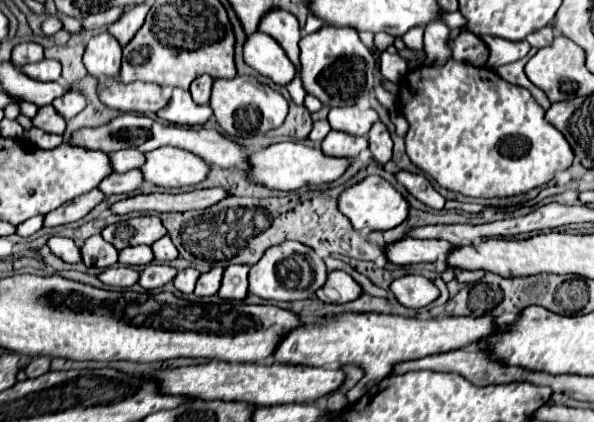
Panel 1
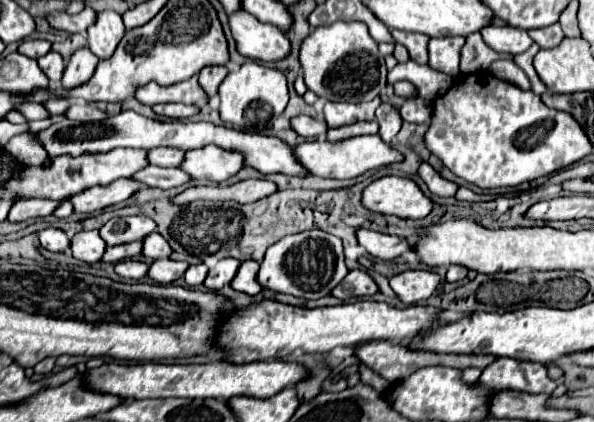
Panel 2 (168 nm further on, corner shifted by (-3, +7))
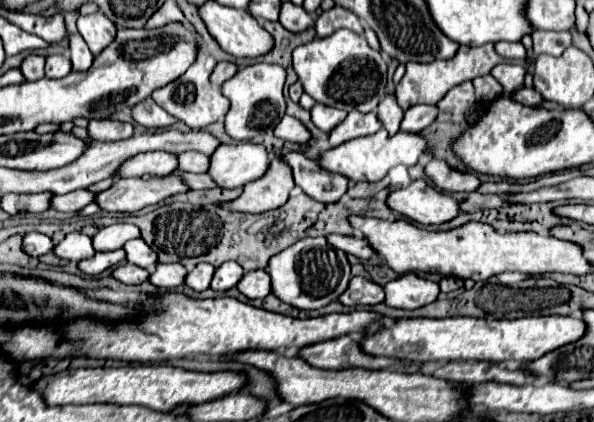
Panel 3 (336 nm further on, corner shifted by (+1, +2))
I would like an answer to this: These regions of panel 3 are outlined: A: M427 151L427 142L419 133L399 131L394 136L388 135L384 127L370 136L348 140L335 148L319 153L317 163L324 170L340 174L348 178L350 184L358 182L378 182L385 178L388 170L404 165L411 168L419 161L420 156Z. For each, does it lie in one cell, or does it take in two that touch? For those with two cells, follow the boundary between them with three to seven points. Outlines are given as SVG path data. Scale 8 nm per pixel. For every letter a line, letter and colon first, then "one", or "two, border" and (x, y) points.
A: one

